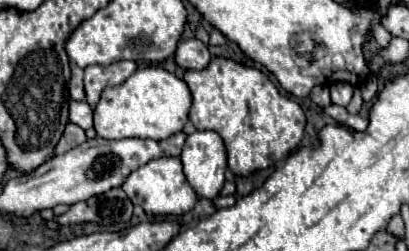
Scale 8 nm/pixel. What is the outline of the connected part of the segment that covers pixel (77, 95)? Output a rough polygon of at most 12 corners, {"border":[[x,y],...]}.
{"border":[[71,61],[69,95],[83,101],[83,69]]}

